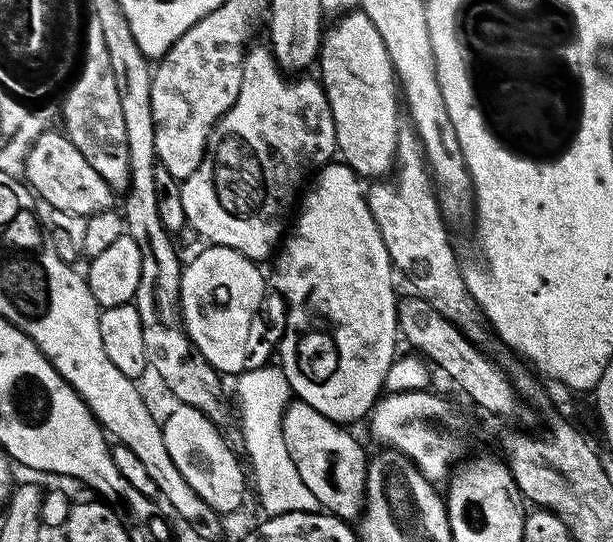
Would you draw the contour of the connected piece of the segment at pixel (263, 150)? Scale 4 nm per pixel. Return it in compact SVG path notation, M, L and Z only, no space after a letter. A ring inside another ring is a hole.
M251 60L246 63L241 92L237 96L233 108L229 108L229 112L225 112L225 116L221 116L221 120L213 128L211 139L207 141L207 151L197 168L197 172L193 172L193 176L182 179L180 188L181 203L187 217L186 225L191 230L192 228L195 229L204 238L204 243L233 248L233 252L241 252L241 256L250 258L256 264L262 263L262 258L269 257L271 253L271 257L276 253L277 247L280 245L281 239L288 229L289 219L296 209L297 199L300 197L305 183L312 175L322 170L328 162L332 161L337 154L335 125L331 115L331 105L322 85L316 79L315 82L311 78L305 79L304 82L286 82L283 77L285 77L284 71L279 63L274 60L268 60L268 62L254 62L254 60Z

